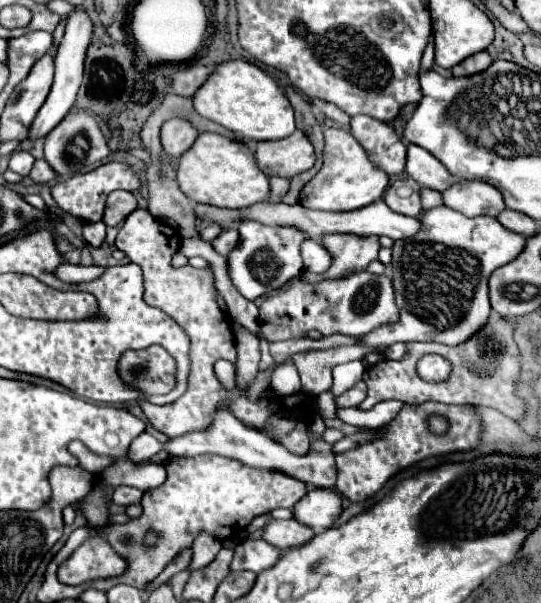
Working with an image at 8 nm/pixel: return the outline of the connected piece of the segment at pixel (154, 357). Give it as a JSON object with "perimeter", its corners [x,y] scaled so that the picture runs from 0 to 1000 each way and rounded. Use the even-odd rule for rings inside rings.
{"perimeter":[[[298,575],[231,582],[220,595],[220,625],[227,635],[275,655],[305,655],[323,642],[323,595]],[[253,609],[261,609],[259,617]]]}

